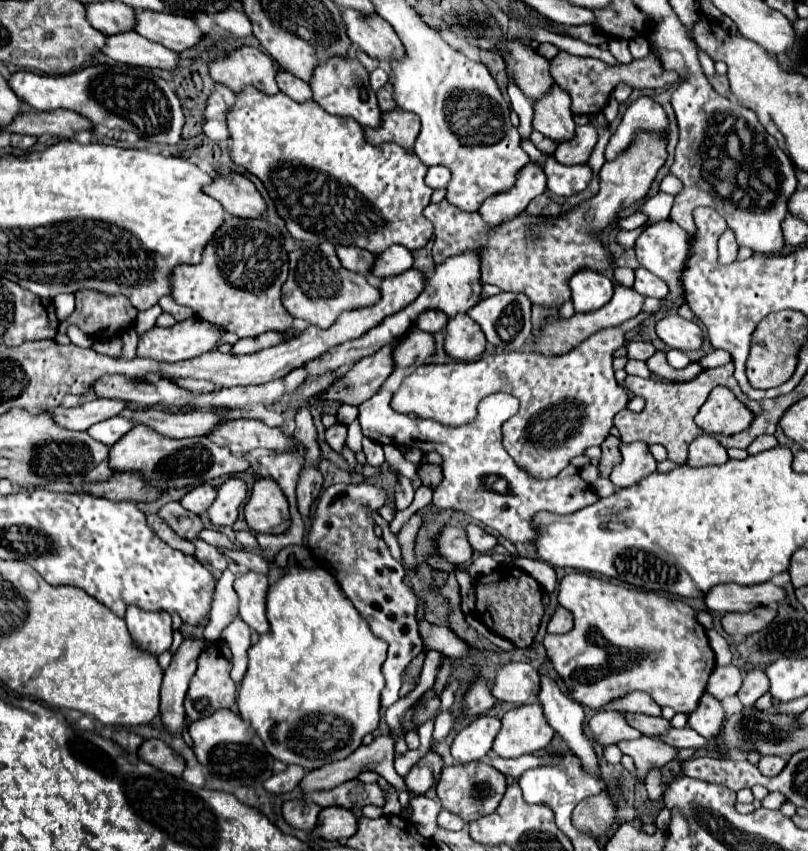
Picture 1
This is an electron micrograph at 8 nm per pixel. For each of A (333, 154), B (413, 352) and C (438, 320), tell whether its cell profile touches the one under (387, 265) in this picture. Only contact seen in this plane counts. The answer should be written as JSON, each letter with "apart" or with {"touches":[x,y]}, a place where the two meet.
{"A":{"touches":[394,245]},"B":"apart","C":"apart"}

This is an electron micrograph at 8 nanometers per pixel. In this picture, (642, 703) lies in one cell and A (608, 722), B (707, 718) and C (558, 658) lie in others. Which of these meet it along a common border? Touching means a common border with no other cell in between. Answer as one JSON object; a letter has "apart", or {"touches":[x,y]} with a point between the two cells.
{"A":{"touches":[614,710]},"B":"apart","C":{"touches":[636,691]}}

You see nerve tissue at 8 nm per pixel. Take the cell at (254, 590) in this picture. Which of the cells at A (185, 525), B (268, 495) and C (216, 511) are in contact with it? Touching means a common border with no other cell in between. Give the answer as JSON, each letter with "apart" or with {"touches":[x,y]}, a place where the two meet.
{"A":"apart","B":"apart","C":"apart"}

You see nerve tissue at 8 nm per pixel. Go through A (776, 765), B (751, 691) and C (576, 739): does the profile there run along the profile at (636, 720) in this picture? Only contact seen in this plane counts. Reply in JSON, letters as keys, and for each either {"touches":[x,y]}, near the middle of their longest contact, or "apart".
{"A":"apart","B":"apart","C":"apart"}

